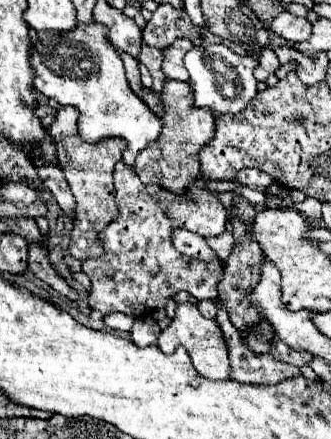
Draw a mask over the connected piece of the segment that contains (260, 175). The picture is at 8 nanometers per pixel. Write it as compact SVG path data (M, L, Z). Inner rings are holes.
M244 168L239 171L237 181L239 181L239 183L243 183L243 185L247 185L247 187L251 187L251 189L267 187L267 185L275 183L275 179L273 179L271 175L267 175L267 173L263 173L263 171L255 168Z

